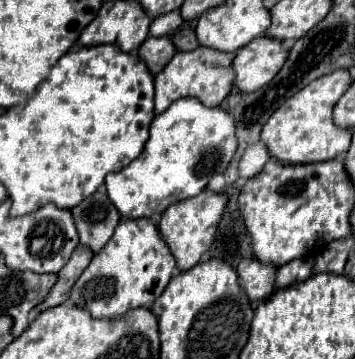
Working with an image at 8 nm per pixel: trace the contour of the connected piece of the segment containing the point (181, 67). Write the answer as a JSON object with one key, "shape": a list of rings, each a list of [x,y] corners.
{"shape":[[[196,48],[192,52],[178,52],[168,64],[166,68],[156,74],[156,114],[164,112],[174,100],[178,98],[184,98],[184,96],[194,96],[194,98],[200,98],[202,102],[206,102],[208,106],[216,106],[220,104],[228,92],[232,90],[232,82],[234,82],[234,68],[232,68],[232,62],[234,62],[234,56],[236,54],[224,54],[220,50],[214,50],[214,48]]]}

